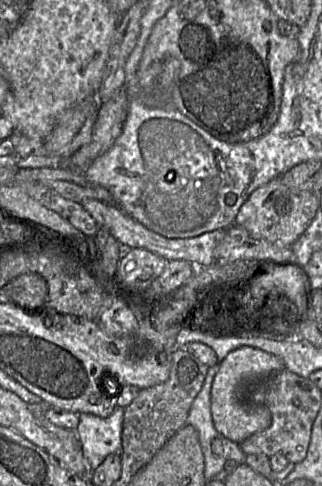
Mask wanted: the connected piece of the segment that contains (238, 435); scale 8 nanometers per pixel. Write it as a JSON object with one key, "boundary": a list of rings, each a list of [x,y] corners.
{"boundary":[[[242,346],[228,353],[220,362],[211,388],[211,415],[215,429],[225,438],[240,444],[251,435],[268,428],[272,422],[268,407],[247,403],[240,392],[244,385],[256,384],[283,369],[284,363],[279,357],[258,348]]]}

